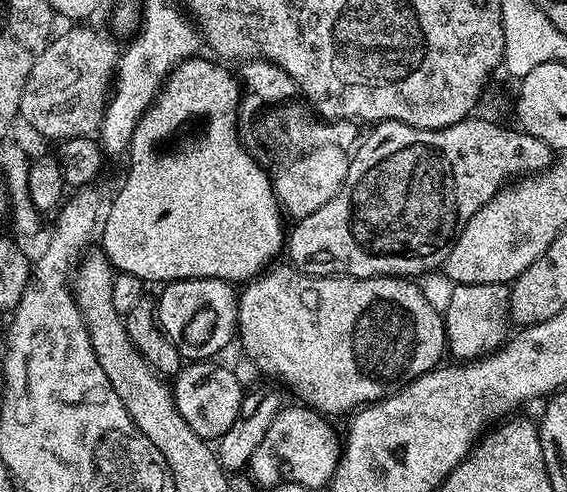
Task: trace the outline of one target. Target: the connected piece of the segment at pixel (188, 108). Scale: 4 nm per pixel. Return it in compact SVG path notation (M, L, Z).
M201 57L188 58L169 75L165 85L161 87L161 93L158 94L149 111L139 120L127 151L129 175L126 176L125 183L118 188L113 203L110 206L108 203L107 213L99 226L99 246L105 251L109 265L113 267L114 271L135 276L145 284L149 284L149 282L168 284L181 282L184 278L218 278L230 284L238 284L237 282L245 284L262 273L274 261L272 258L280 250L282 253L287 242L286 219L283 217L280 204L277 203L277 193L273 190L270 171L253 158L242 135L237 135L237 105L241 102L241 94L243 95L242 87L235 77L234 71L232 74L231 71L216 66L216 64L221 65L216 61L208 62L207 59Z

